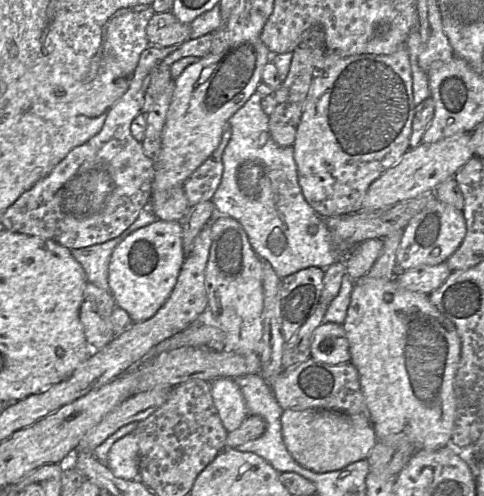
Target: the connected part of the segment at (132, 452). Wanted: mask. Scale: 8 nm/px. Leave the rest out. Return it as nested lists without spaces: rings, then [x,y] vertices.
[[[134,432],[123,436],[112,445],[107,464],[116,477],[125,480],[139,478],[139,446]]]

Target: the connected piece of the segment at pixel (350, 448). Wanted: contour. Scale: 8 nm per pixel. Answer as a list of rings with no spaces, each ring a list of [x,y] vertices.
[[[287,409],[281,417],[282,438],[293,459],[302,467],[325,473],[367,459],[378,440],[369,418],[331,410]]]

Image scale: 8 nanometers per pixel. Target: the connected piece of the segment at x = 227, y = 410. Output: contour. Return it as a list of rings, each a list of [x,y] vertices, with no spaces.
[[[217,378],[209,383],[213,403],[223,427],[227,433],[238,429],[248,417],[238,384],[231,378]]]

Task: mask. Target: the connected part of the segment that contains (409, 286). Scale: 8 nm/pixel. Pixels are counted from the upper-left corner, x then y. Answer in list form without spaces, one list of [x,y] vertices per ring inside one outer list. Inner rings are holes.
[[[445,261],[438,265],[421,265],[406,271],[397,271],[396,281],[407,290],[430,294],[440,287],[451,273]]]

